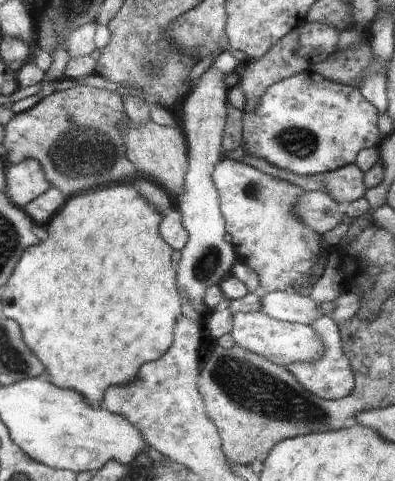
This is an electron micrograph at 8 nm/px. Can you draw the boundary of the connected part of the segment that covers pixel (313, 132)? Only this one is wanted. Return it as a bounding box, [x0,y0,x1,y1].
[241,72,379,176]

